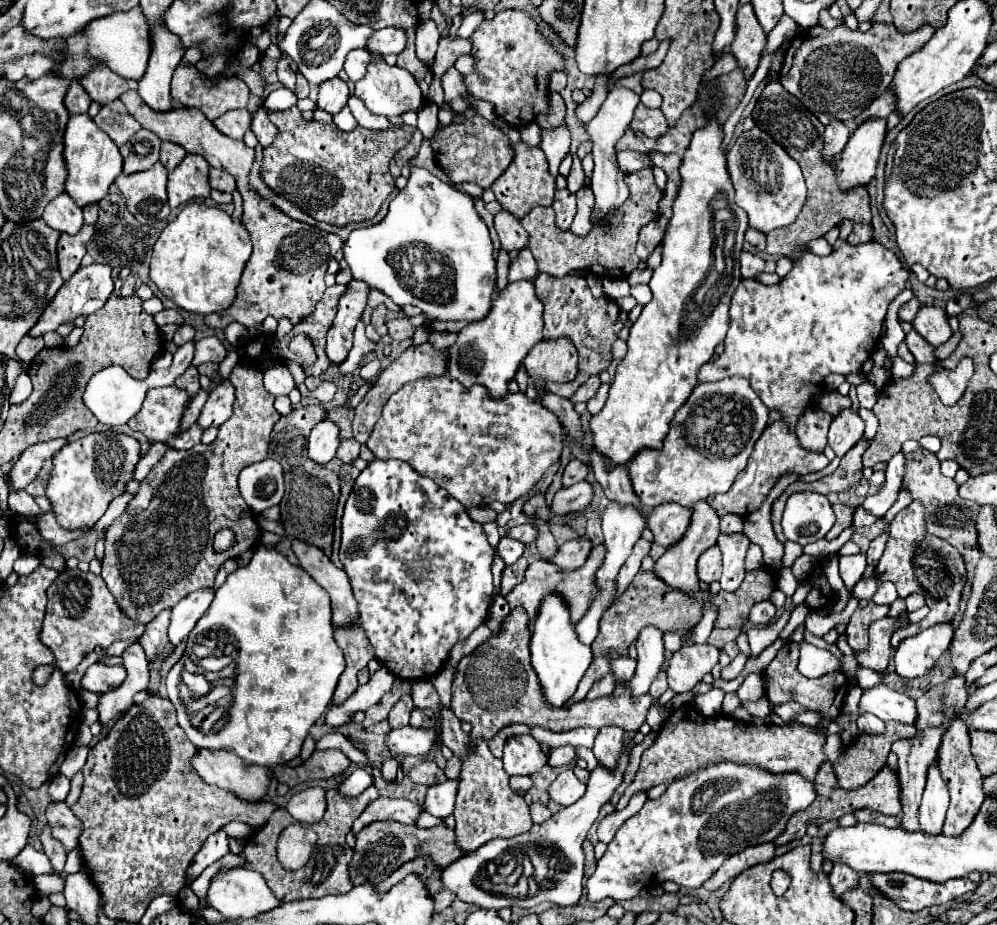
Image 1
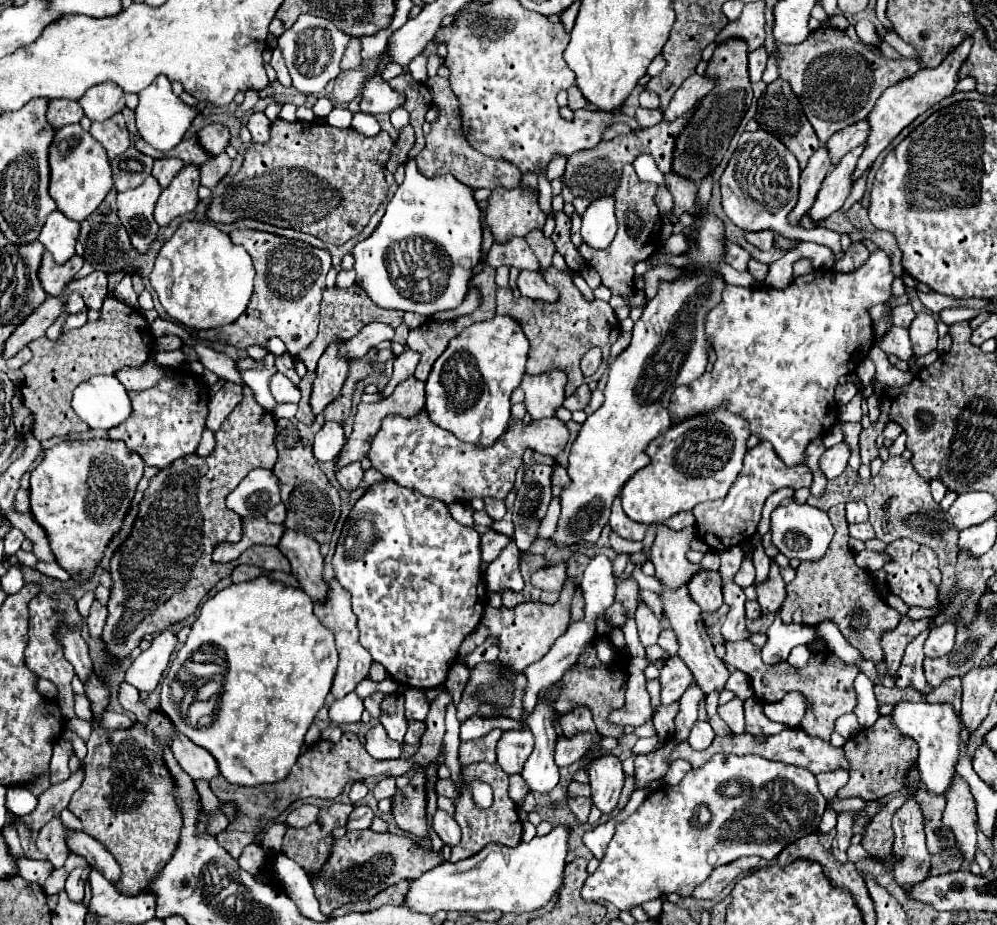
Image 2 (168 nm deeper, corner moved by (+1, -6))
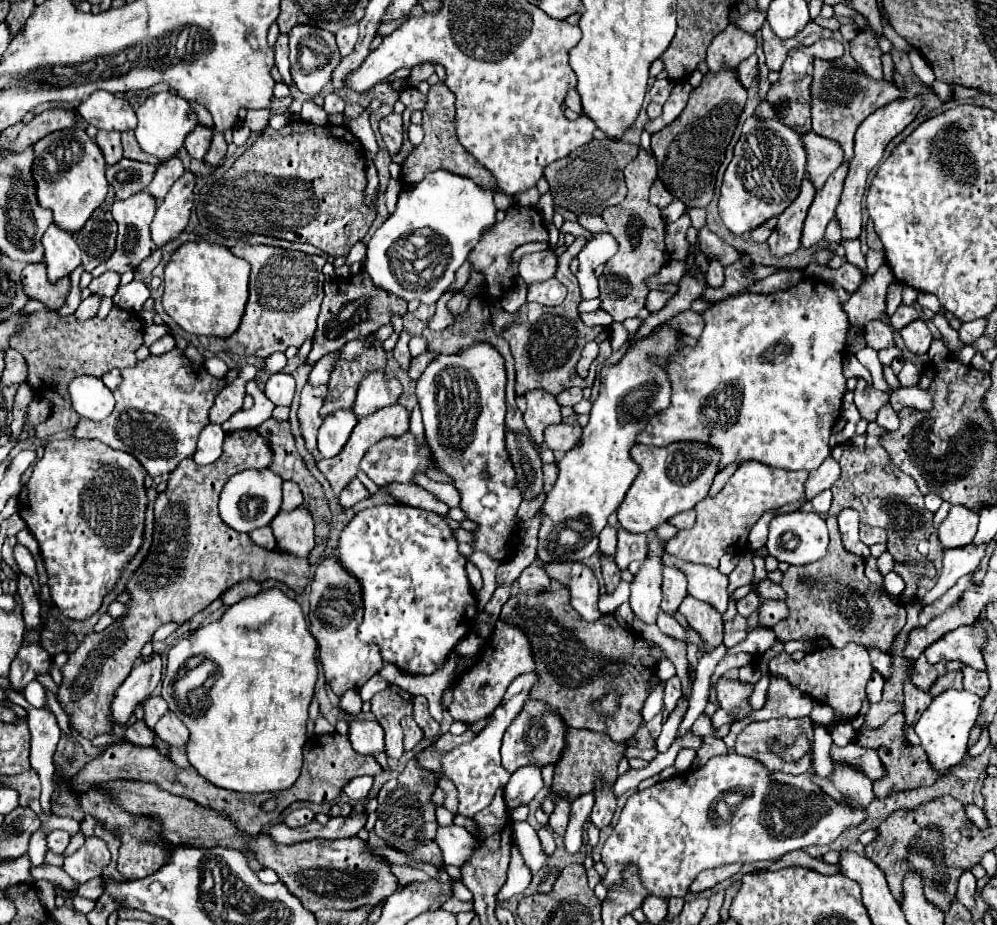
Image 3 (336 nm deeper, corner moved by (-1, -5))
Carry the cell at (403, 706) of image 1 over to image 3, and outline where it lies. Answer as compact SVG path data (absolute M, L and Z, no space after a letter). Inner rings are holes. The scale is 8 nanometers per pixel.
M391 684L371 698L371 712L385 730L385 754L399 760L403 754L403 730L399 720L413 710L413 696Z

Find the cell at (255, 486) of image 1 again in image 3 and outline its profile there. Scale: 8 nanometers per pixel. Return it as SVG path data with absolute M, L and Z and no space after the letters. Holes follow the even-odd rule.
M269 468L265 470L243 470L227 480L227 486L221 490L219 498L219 516L221 520L237 532L253 532L267 526L281 508L281 484L283 480Z

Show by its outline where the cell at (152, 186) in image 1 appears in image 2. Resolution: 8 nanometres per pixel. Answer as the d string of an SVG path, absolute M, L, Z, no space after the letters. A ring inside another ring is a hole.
M149 175L139 187L117 193L119 219L129 231L131 243L139 251L147 251L149 243L155 239L159 231L159 225L153 217L159 195L161 195L161 187L153 175Z

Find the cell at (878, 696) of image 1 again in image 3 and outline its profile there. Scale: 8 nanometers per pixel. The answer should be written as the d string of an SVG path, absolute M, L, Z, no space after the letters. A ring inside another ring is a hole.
M945 690L933 698L931 706L923 712L919 722L915 724L915 732L921 738L921 746L925 748L929 762L937 770L947 770L963 760L967 752L967 738L975 724L979 704L981 704L981 698L977 694L971 694L967 690Z

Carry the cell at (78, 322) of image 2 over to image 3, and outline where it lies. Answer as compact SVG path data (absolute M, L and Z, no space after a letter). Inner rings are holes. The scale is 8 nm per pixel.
M91 294L89 298L85 298L85 300L79 304L79 308L77 308L75 316L77 316L79 320L93 318L93 316L97 314L97 310L99 310L99 304L101 304L101 296L97 296L97 294Z

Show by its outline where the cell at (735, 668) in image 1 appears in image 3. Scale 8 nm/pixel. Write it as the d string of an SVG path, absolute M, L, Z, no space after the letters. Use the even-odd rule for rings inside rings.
M701 714L701 716L695 720L695 724L693 724L691 732L693 732L695 736L711 736L711 734L715 732L715 728L711 726L711 720L709 720L707 716L703 716L703 714Z

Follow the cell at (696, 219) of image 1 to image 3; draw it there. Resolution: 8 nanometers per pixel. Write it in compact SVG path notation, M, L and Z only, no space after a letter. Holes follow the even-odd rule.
M663 326L659 332L643 338L643 340L633 342L629 346L629 350L625 352L625 356L617 364L601 368L599 396L591 406L591 414L589 414L591 420L583 428L583 442L575 450L569 450L557 462L559 478L557 478L553 490L547 492L547 498L541 506L541 528L539 528L537 558L543 564L581 562L581 560L585 560L585 558L589 558L591 554L597 552L599 532L605 528L609 514L619 508L619 504L625 498L625 492L629 490L629 486L633 484L633 480L639 472L639 466L635 466L635 462L631 462L629 450L635 444L637 434L649 422L649 418L653 414L657 414L659 410L665 410L669 406L671 388L669 388L669 382L667 382L667 376L665 376L665 370L661 368L661 364L667 362L669 354L679 350L679 346L677 346L679 336L681 336L679 330Z

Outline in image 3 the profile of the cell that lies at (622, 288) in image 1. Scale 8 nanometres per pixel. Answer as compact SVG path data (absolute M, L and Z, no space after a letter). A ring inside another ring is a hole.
M595 234L593 240L587 242L587 246L579 252L579 270L577 270L577 282L581 288L581 298L591 300L598 298L600 294L595 278L595 268L603 262L607 262L615 254L615 238L611 234Z

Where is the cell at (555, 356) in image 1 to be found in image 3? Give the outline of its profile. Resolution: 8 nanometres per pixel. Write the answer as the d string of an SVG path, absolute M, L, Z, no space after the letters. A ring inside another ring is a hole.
M533 390L527 398L527 410L523 414L525 426L537 446L543 444L543 432L551 424L561 422L561 412L559 404L555 402L553 394L547 394L545 390Z

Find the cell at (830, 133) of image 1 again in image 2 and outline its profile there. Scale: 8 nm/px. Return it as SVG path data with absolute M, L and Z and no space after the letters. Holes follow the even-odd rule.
M821 145L809 159L807 167L801 171L801 191L799 191L799 201L797 201L797 207L793 209L793 215L789 215L789 219L793 219L793 225L801 219L801 215L811 209L815 197L817 197L817 191L823 183L823 179L827 177L827 173L833 169L833 163L831 163L831 155L829 155L829 149L825 145Z

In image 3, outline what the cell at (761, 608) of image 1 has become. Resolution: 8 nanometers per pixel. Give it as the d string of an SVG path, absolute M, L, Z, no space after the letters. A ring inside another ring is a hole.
M749 592L745 598L737 600L737 614L745 616L745 618L747 618L749 614L753 614L757 608L759 608L759 600L757 600L757 596L755 596L753 592Z

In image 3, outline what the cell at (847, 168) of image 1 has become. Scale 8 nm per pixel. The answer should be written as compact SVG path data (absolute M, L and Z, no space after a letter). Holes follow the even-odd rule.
M841 164L829 176L829 180L823 184L823 188L815 192L815 198L813 198L811 208L807 210L807 218L803 222L803 234L801 234L803 248L811 248L819 240L823 240L827 224L835 216L835 206L839 204L839 194L843 190L845 174L847 174L847 164Z

